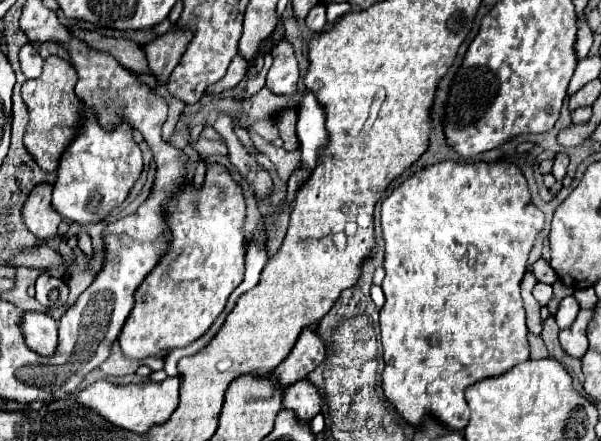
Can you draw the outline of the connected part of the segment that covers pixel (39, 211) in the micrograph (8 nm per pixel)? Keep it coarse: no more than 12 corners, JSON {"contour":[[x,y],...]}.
{"contour":[[35,186],[23,222],[37,240],[57,236],[61,216],[51,186]]}

